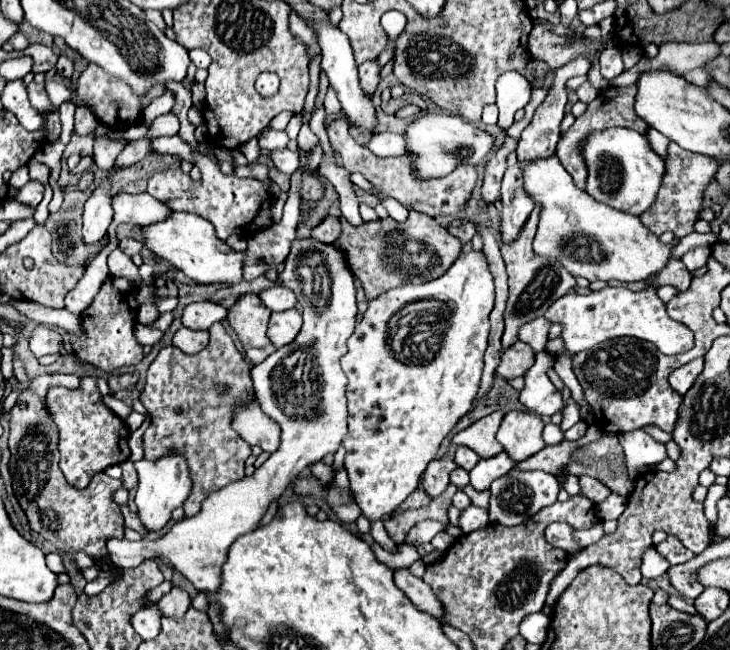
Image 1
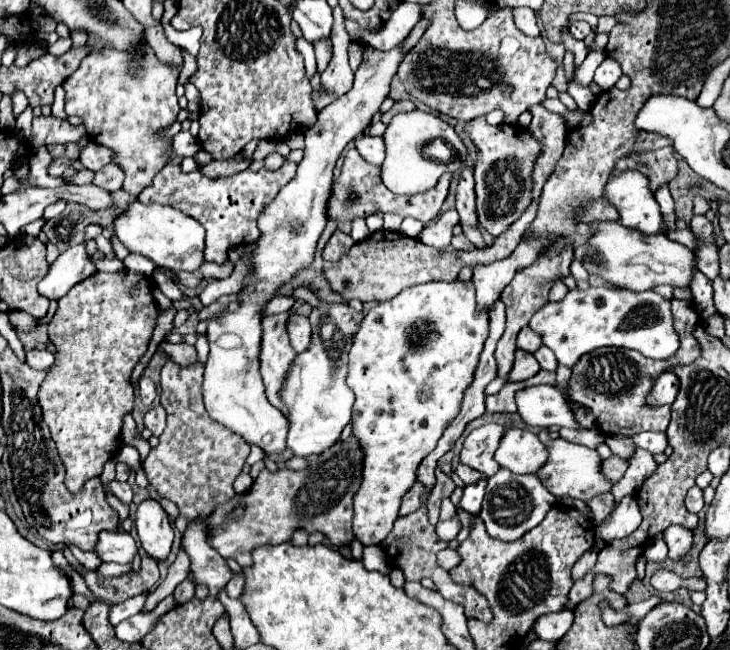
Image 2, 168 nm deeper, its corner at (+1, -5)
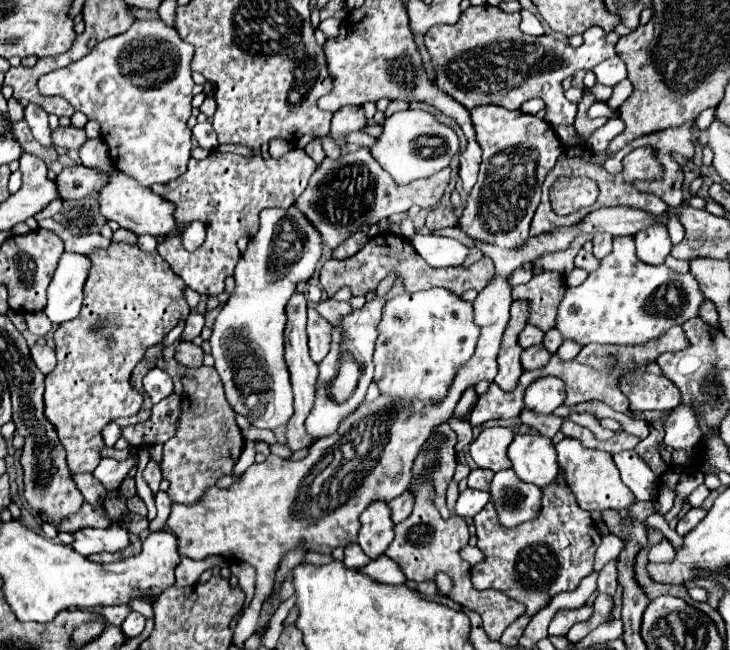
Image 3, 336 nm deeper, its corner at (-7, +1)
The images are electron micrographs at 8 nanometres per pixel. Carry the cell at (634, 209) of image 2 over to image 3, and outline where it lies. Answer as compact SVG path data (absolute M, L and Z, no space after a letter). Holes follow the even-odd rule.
M654 222L644 230L634 234L636 242L636 256L646 264L662 264L664 258L670 254L670 236L668 228L662 222Z

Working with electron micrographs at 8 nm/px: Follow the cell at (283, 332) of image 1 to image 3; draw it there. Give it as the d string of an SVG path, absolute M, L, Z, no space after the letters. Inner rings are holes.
M308 308L308 346L314 362L320 362L330 350L332 326L314 308Z

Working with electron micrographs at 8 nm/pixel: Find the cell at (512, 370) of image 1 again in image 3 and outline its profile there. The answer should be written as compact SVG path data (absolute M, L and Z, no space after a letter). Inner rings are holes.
M538 344L538 346L532 346L532 348L526 348L524 352L522 352L522 368L524 370L536 370L536 368L542 368L544 364L548 364L548 360L550 360L552 356L548 354L548 350L542 346L542 344Z

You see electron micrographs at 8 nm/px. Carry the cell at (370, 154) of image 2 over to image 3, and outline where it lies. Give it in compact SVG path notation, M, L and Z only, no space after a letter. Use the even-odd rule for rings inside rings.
M354 132L354 134L348 136L348 140L352 144L356 144L356 146L364 146L364 148L370 148L376 142L376 138L370 136L370 134L366 134L366 132Z

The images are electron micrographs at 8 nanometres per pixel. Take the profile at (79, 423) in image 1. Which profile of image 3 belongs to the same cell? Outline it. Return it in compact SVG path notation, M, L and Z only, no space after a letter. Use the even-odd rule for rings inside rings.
M110 244L106 250L96 250L88 254L92 268L84 284L84 302L80 314L56 328L56 368L46 376L44 392L44 414L54 424L62 446L66 448L66 460L74 474L92 474L100 462L100 452L104 450L102 428L118 418L136 416L142 406L142 394L138 394L130 384L130 374L134 366L142 360L146 350L158 344L180 318L186 318L190 306L186 304L182 290L184 282L172 272L170 264L160 258L158 252L144 254L138 246L130 244Z

